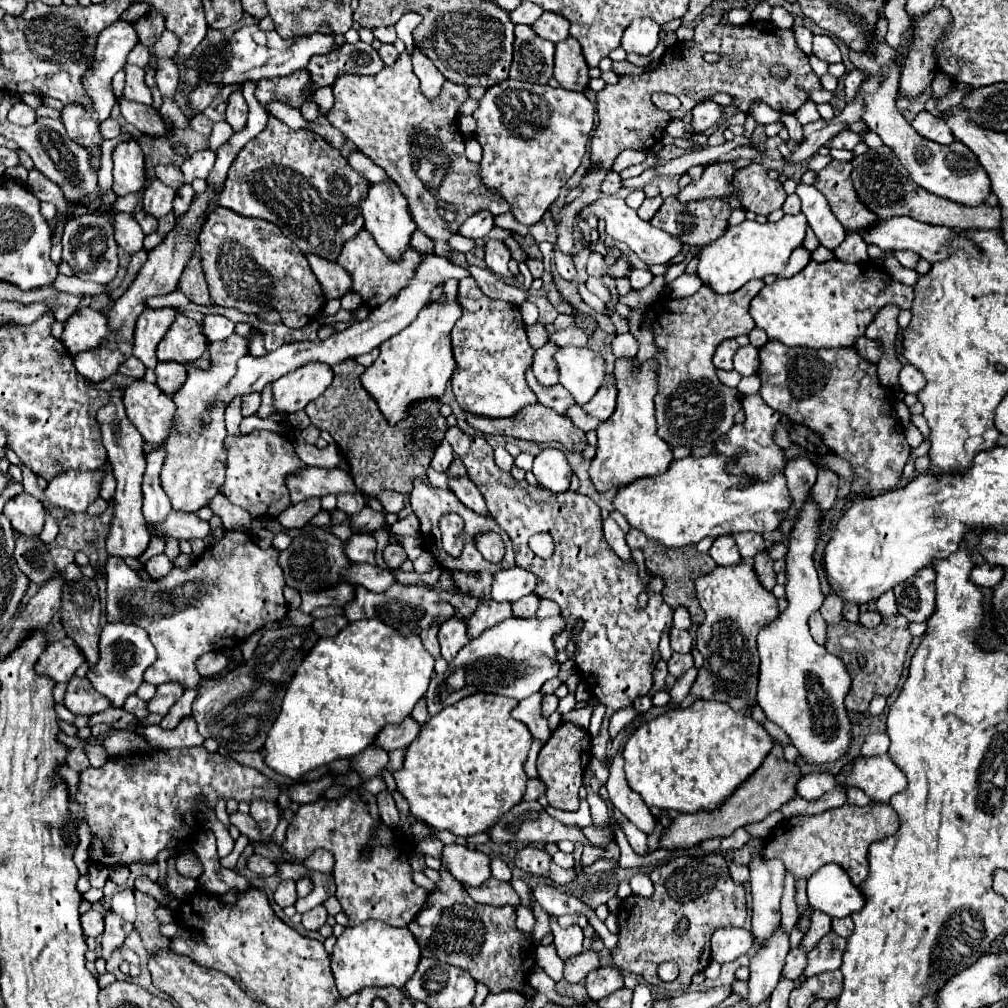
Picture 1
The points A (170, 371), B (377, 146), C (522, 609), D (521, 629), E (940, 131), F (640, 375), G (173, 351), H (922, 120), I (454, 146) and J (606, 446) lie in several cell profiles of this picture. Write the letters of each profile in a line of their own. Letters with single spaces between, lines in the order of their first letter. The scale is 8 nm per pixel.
A
B I
C
D
E H
F J
G

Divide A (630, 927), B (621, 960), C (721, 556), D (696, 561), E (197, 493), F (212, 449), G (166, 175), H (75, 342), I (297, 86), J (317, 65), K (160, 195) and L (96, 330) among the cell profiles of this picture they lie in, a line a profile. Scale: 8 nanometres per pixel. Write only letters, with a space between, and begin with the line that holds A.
A B
C
D
E F
G
H L
I
J
K

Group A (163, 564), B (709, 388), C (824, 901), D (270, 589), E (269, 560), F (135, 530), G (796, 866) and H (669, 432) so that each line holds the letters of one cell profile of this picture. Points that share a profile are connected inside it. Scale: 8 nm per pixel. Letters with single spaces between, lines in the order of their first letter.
A
B H
C
D E
F
G

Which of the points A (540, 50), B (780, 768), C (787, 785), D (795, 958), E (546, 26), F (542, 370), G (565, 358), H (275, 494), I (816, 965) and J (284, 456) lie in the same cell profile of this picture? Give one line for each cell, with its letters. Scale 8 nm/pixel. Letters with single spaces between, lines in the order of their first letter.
A
B C
D
E
F
G
H J
I

